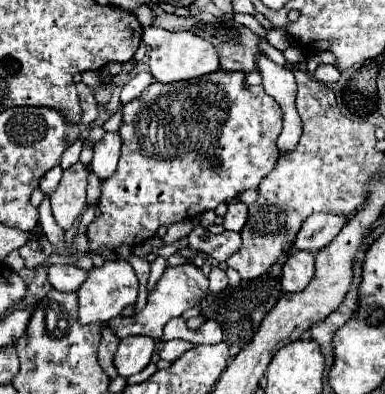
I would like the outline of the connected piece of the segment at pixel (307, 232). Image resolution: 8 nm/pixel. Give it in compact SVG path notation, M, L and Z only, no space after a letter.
M318 212L310 216L294 238L296 250L310 250L310 252L322 250L340 234L348 218L350 216L346 214L330 214L330 212Z

